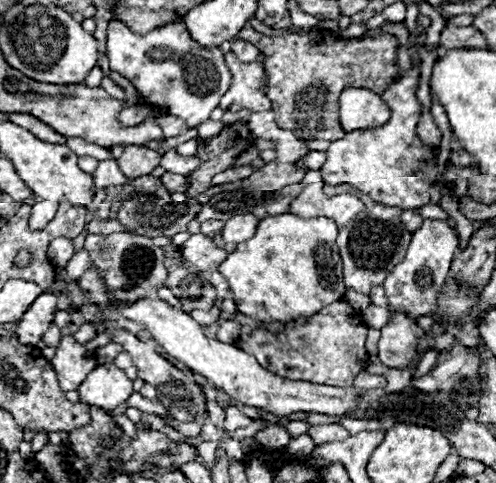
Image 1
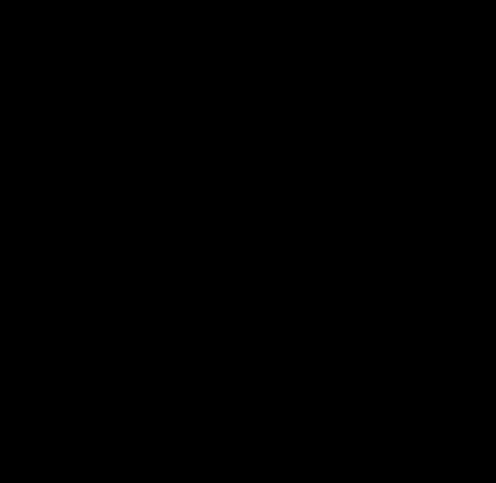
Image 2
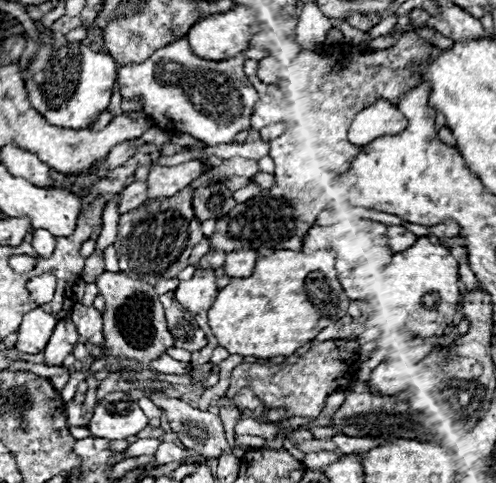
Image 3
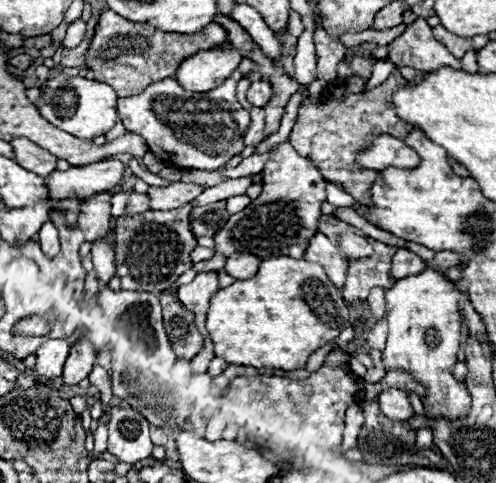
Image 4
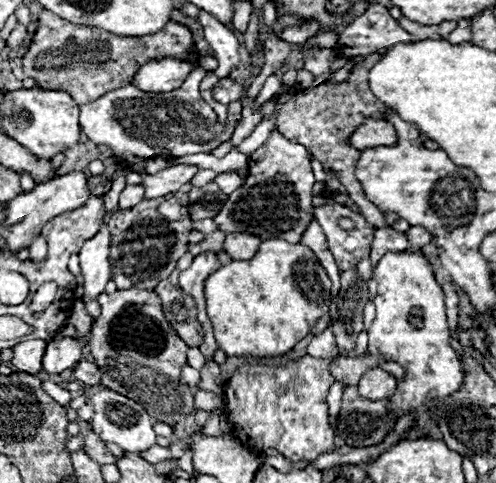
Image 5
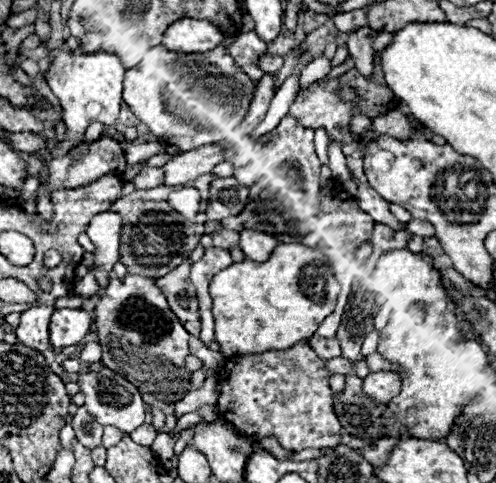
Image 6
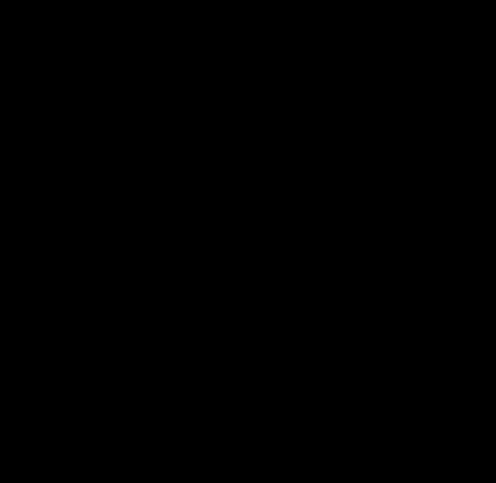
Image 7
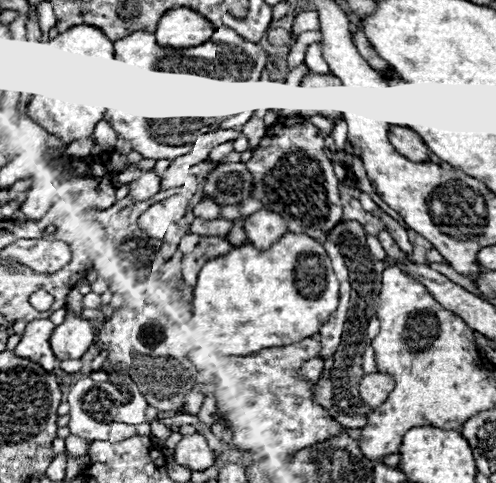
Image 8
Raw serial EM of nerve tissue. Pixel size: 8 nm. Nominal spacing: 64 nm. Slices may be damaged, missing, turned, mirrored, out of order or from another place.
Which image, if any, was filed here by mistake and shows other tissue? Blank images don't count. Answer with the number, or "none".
none

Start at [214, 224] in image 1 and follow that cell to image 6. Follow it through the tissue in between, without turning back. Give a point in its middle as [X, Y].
[226, 238]

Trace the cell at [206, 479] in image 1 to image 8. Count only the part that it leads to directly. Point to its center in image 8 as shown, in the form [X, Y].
[194, 453]

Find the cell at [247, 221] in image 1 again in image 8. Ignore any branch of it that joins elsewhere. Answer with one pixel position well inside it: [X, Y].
[263, 228]

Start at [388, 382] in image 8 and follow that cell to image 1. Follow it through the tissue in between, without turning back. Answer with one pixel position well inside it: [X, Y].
[399, 341]

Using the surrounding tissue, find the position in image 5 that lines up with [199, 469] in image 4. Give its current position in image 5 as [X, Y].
[203, 462]

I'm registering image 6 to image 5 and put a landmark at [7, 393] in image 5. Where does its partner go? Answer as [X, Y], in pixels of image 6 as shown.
[9, 371]

